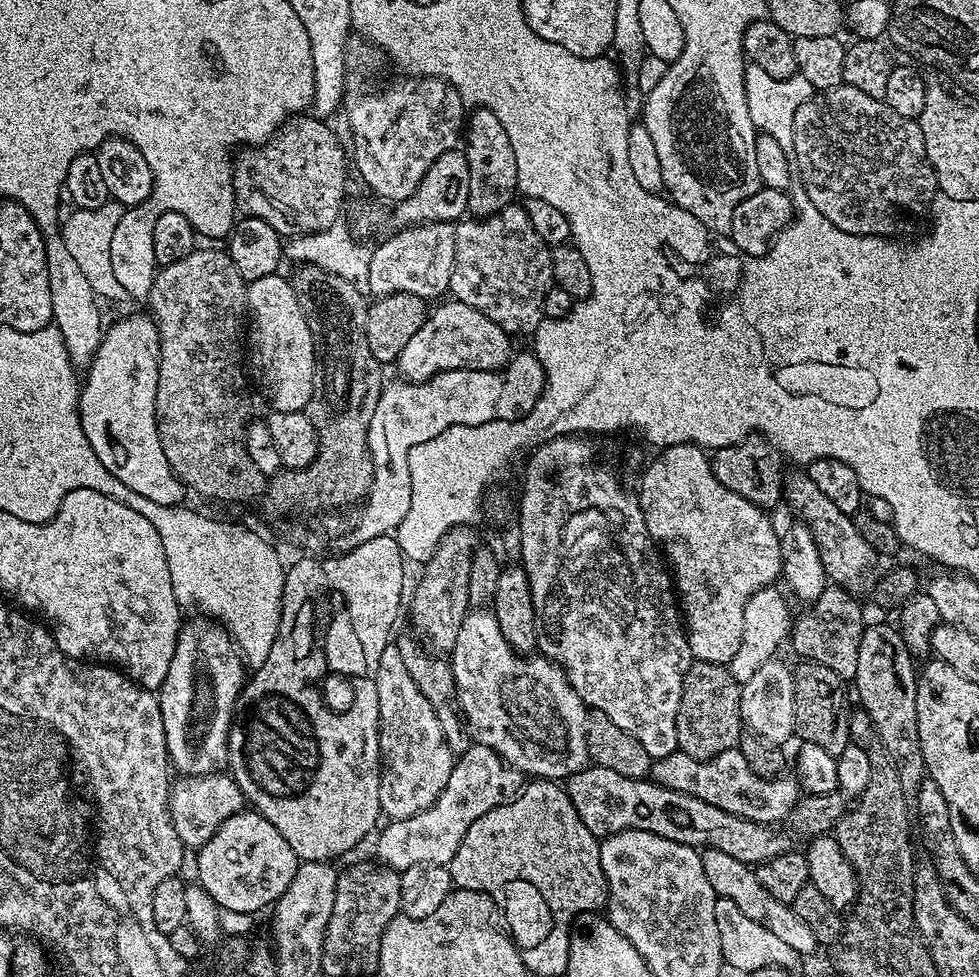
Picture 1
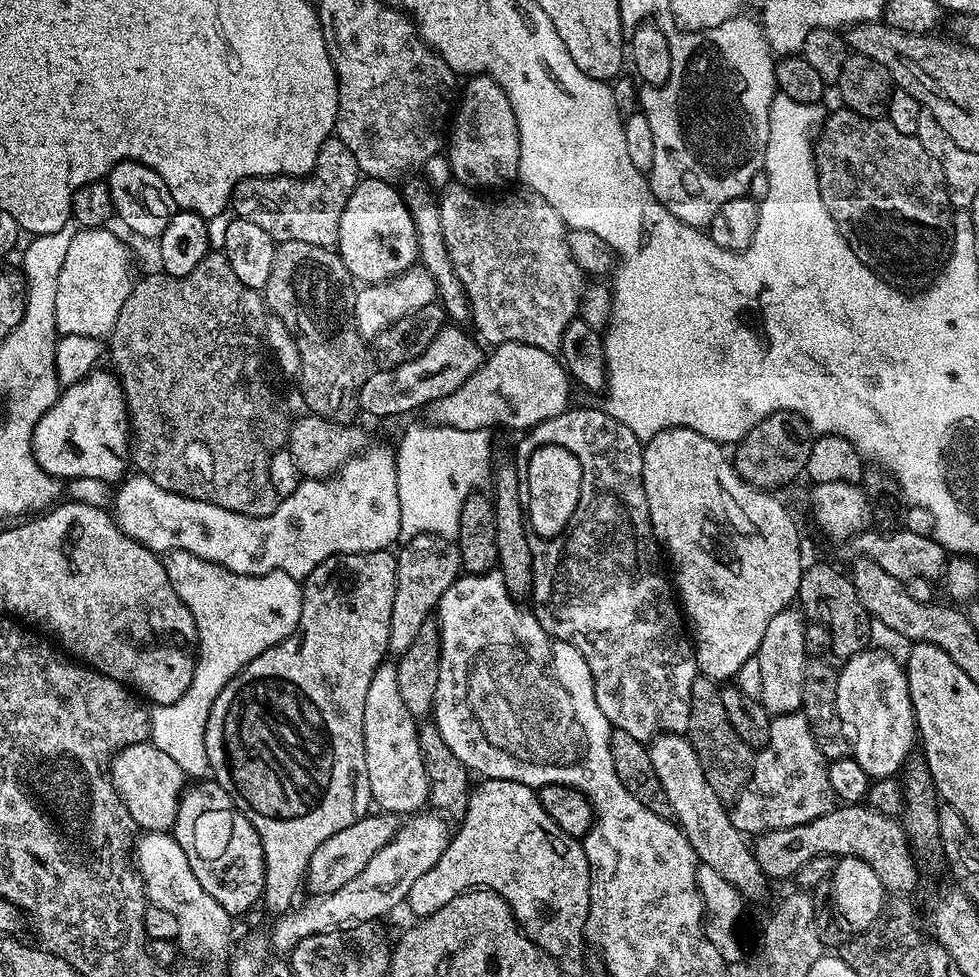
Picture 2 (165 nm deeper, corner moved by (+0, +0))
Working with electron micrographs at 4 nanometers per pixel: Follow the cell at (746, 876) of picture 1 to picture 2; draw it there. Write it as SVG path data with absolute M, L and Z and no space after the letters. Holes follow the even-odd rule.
M665 732L651 741L648 753L650 762L654 762L654 774L658 774L658 782L662 782L666 798L670 798L675 823L696 851L697 861L710 866L710 870L718 870L718 874L749 901L762 899L767 881L756 855L752 853L749 841L744 841L747 840L745 833L734 826L725 801L720 800L710 782L706 782L702 762L698 762L698 754L687 735Z

